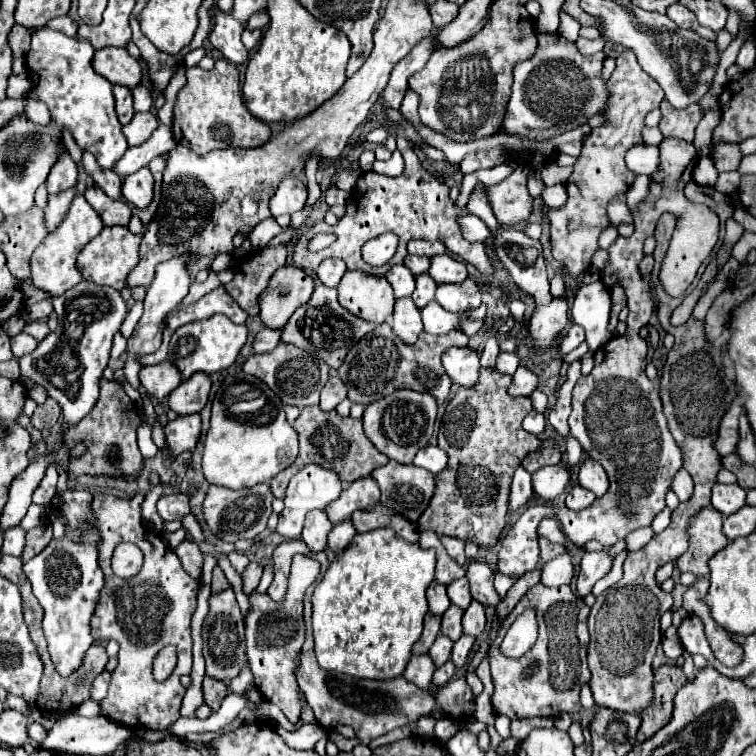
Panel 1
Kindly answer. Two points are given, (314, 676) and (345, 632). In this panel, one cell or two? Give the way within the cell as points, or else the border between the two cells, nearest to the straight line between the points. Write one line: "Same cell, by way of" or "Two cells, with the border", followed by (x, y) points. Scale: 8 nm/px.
Two cells, with the border (319, 666), (329, 672), (348, 674), (349, 676), (362, 679), (389, 681), (403, 675)

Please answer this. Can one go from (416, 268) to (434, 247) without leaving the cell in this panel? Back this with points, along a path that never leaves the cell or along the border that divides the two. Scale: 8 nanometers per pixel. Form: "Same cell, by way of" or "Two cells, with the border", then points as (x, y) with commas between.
Two cells, with the border (408, 253), (419, 256), (426, 256), (430, 259)

